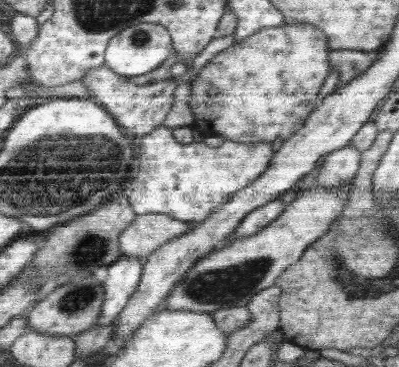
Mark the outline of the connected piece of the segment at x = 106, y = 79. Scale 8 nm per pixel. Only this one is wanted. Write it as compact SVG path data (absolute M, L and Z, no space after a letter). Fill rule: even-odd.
M105 64L100 68L94 68L88 72L80 81L90 88L98 104L104 104L108 112L121 124L121 127L132 136L132 142L136 137L141 136L142 142L144 135L156 130L162 126L166 114L170 112L174 104L174 90L176 90L176 80L174 78L161 80L155 83L138 86L134 82L128 82L127 79L110 70Z

